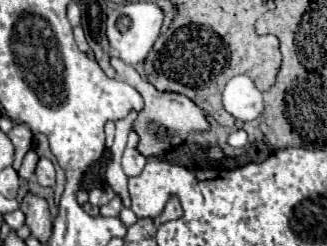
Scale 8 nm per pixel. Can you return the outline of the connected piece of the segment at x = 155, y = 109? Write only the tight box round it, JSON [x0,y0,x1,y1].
[111,56,209,156]

